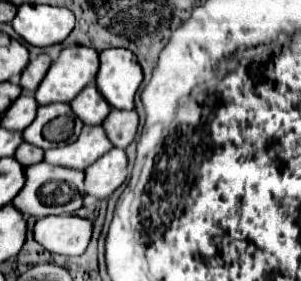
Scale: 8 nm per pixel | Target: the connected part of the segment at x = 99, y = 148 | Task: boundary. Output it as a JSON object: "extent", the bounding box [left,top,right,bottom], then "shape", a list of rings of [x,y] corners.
{"extent":[45,126,113,170],"shape":[[[83,126],[79,140],[45,150],[45,162],[75,168],[75,170],[85,170],[97,158],[107,154],[111,148],[113,144],[107,138],[103,126]]]}

